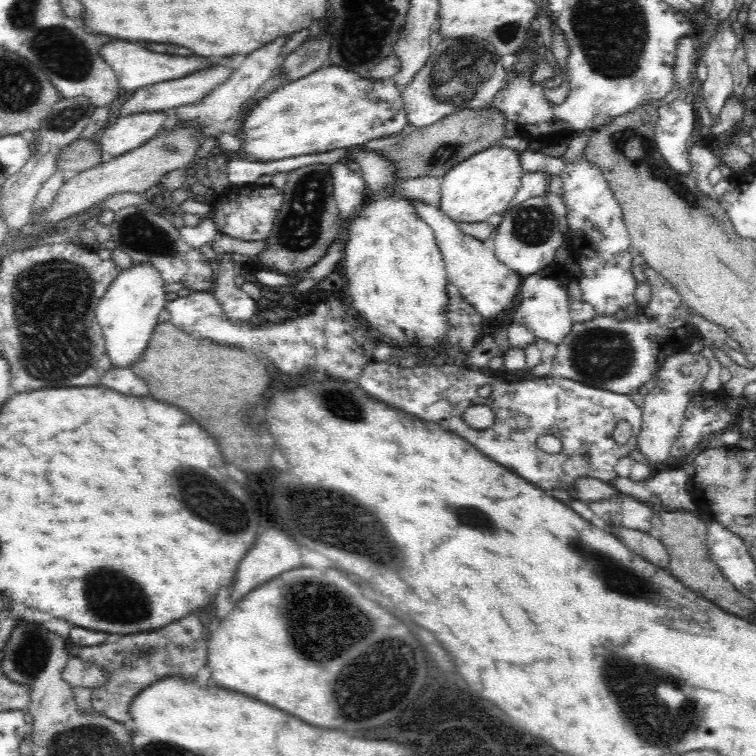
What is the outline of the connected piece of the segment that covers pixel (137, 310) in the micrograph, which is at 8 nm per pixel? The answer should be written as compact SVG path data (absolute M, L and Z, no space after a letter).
M152 262L130 263L114 277L95 310L102 327L106 352L115 367L128 367L145 349L148 339L158 324L158 314L166 302L166 284Z

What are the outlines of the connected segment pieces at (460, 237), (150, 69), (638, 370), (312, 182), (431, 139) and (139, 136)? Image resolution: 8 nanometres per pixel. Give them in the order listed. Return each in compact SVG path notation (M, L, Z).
M409 199L409 203L414 209L414 214L434 232L436 244L443 256L449 284L458 291L464 302L484 318L492 318L498 312L510 310L518 304L523 277L518 276L495 257L492 237L482 242L472 236L466 236L436 205L416 199Z
M114 40L104 43L100 48L100 54L104 60L116 71L120 88L134 93L138 88L166 83L167 81L181 80L194 72L210 70L214 62L206 57L192 53L186 56L176 56L164 53L150 52L150 49L142 48L138 44L126 44L126 40Z
M646 263L642 266L645 282L651 289L647 304L640 307L634 316L617 318L615 315L596 315L583 323L574 323L563 341L557 345L553 360L553 375L580 384L601 388L620 396L630 396L654 376L669 356L687 349L691 338L704 339L710 350L722 350L732 362L743 367L755 361L728 345L731 336L722 325L711 323L702 315L690 310L676 289Z
M310 163L308 166L290 172L286 186L281 189L283 202L279 210L280 215L275 220L273 232L265 240L259 257L265 270L292 275L316 264L339 233L338 211L333 197L332 169L328 164Z
M493 106L479 109L462 109L450 113L430 126L411 129L406 136L394 144L386 159L396 163L396 176L401 179L418 178L421 176L434 175L439 178L456 164L486 150L497 146L496 142L504 138L507 118L502 111Z
M140 112L116 119L100 132L97 149L101 162L122 156L142 146L164 126L168 112Z

